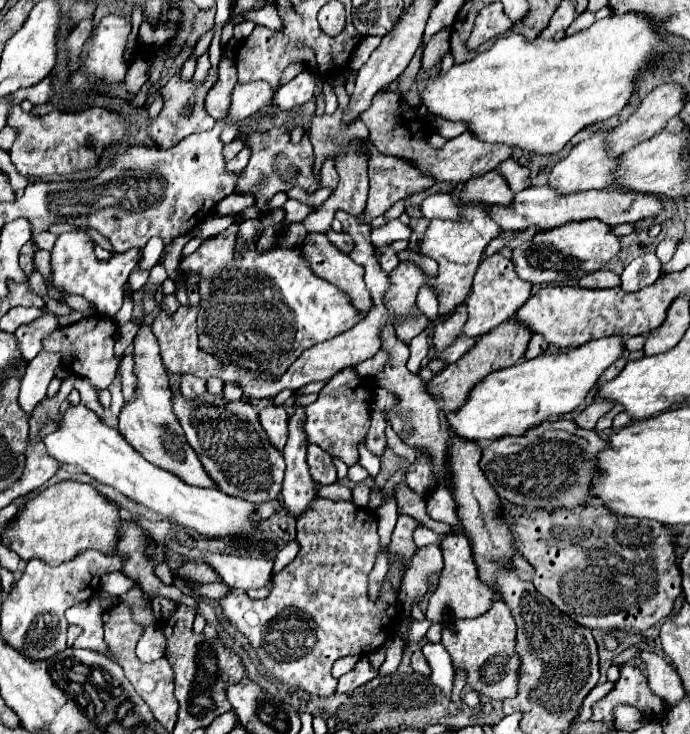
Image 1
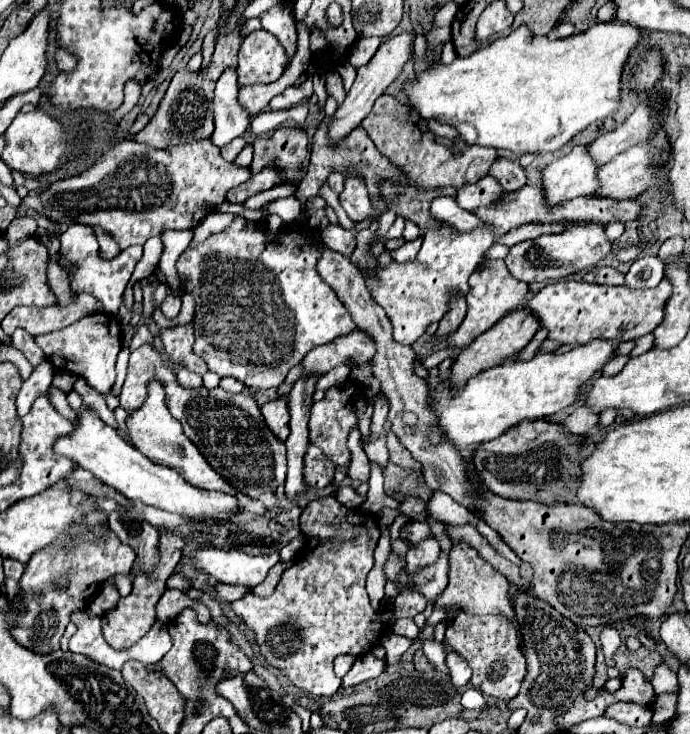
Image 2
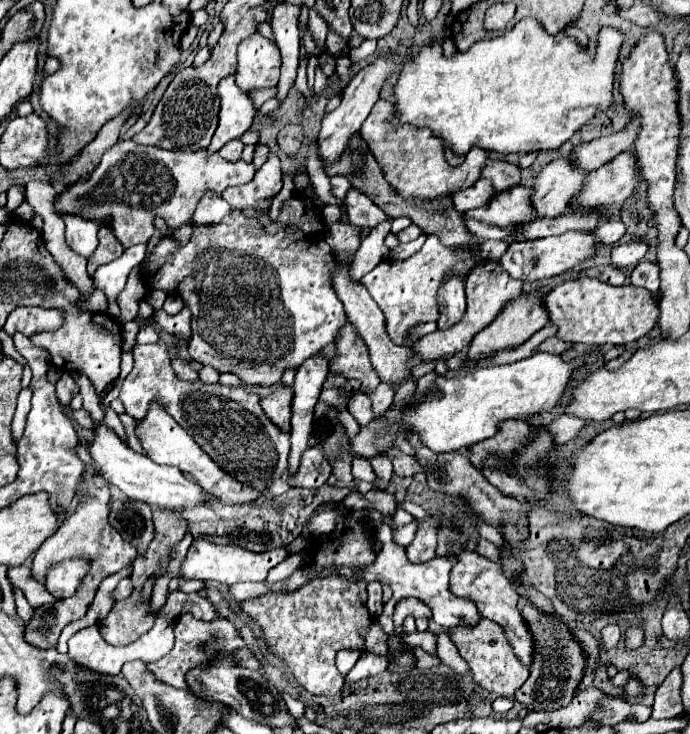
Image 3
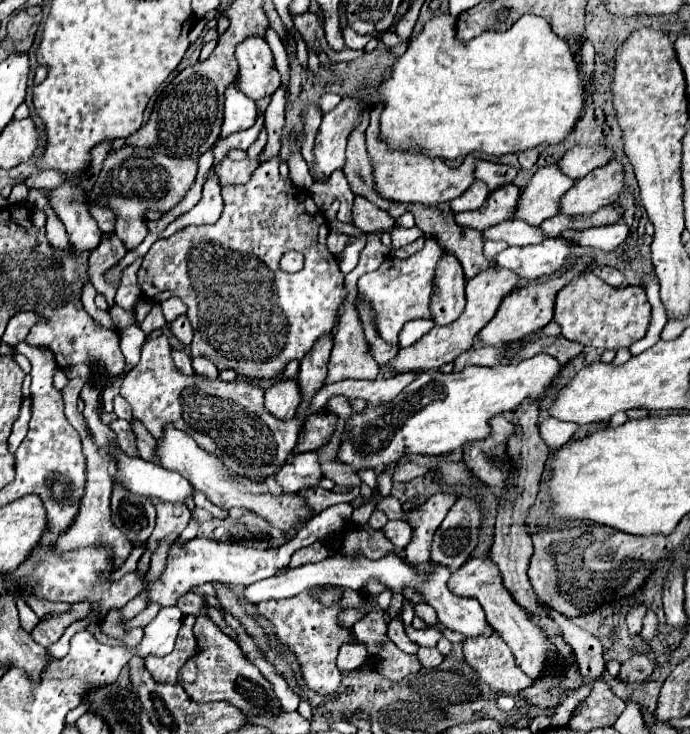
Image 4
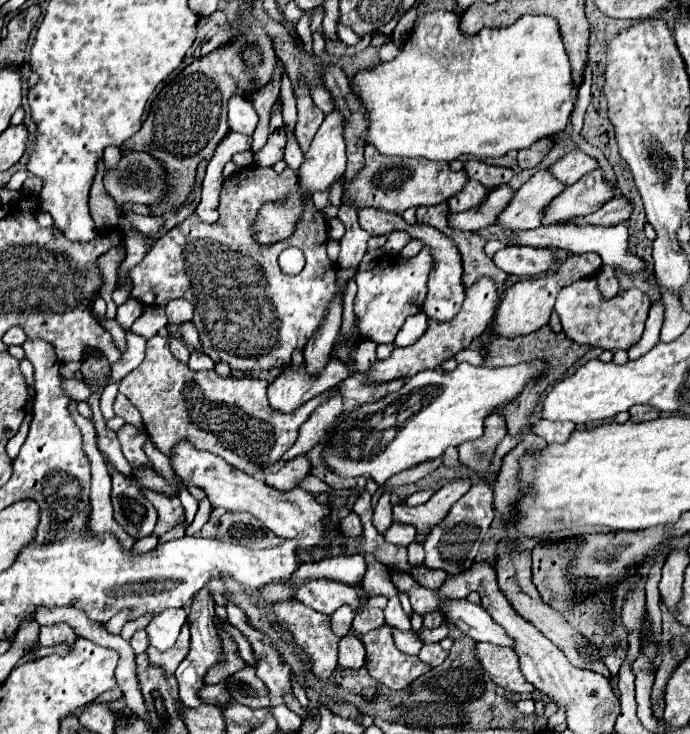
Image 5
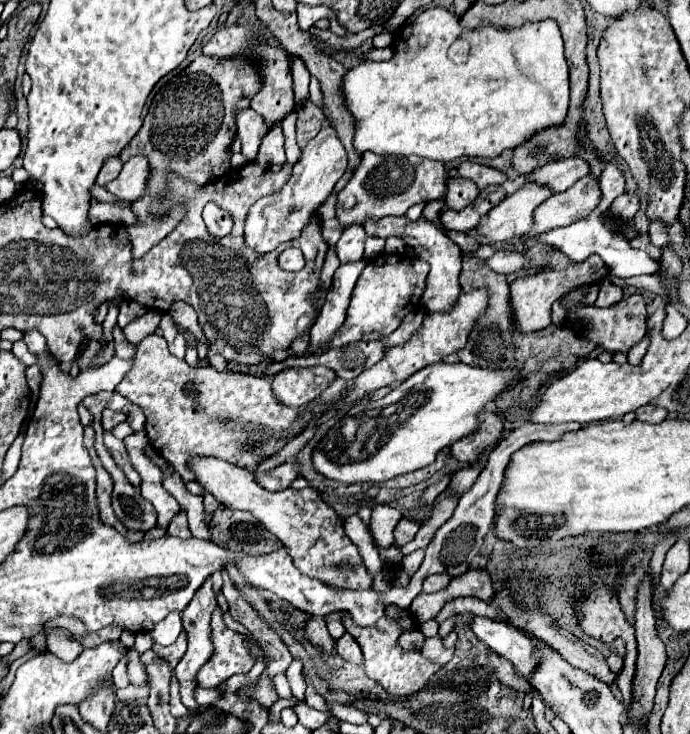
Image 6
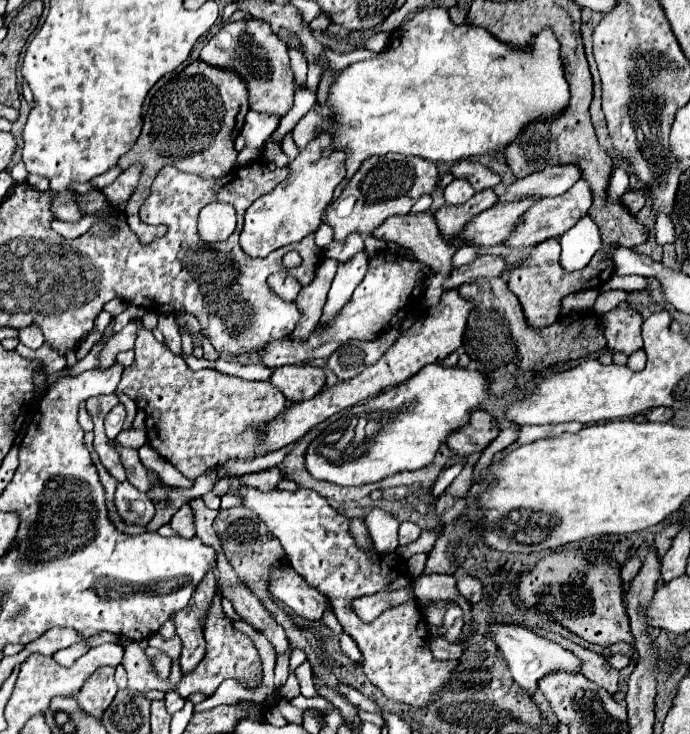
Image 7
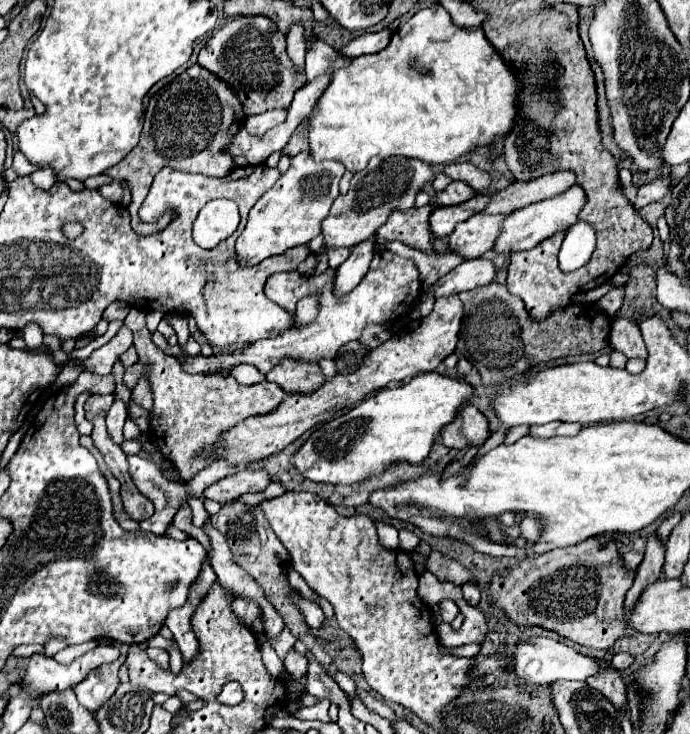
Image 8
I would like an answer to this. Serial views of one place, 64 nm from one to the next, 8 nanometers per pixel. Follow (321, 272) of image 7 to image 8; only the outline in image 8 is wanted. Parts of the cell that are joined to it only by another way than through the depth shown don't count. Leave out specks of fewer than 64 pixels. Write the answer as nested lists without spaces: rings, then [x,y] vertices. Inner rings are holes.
[[[308,294],[296,304],[296,328],[302,328],[316,320],[320,310],[320,294]]]

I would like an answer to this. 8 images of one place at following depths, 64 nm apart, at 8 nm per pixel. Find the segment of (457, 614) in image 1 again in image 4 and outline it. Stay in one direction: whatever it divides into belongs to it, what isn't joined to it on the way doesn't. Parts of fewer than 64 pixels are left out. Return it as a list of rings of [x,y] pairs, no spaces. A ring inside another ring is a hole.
[[[474,556],[468,558],[456,572],[452,572],[450,590],[458,596],[476,598],[480,602],[488,624],[500,632],[500,636],[504,638],[504,642],[510,646],[510,650],[514,654],[516,664],[532,680],[534,680],[534,676],[538,676],[538,672],[546,670],[546,660],[554,660],[554,656],[560,656],[556,646],[550,640],[546,640],[544,630],[540,630],[540,626],[536,628],[534,622],[526,616],[526,612],[520,608],[520,604],[514,602],[508,588],[502,584],[498,566],[494,566],[494,562],[490,558],[474,558]]]

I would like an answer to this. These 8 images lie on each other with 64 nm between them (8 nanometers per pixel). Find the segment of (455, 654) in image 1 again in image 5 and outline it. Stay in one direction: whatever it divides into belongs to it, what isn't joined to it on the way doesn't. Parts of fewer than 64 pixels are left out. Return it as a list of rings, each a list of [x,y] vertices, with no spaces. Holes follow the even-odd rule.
[[[476,642],[474,658],[482,666],[482,670],[494,680],[496,686],[516,694],[534,692],[534,686],[526,682],[526,678],[522,676],[518,656],[514,654],[512,648],[496,646],[490,642]]]

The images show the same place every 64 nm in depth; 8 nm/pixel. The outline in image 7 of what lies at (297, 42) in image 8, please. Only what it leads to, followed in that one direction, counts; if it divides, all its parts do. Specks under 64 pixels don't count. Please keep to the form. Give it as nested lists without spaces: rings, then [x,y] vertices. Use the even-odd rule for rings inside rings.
[[[290,50],[290,66],[292,66],[292,72],[294,72],[296,86],[298,88],[304,88],[306,86],[306,70],[308,70],[308,64],[306,64],[306,58],[302,56],[302,52]]]

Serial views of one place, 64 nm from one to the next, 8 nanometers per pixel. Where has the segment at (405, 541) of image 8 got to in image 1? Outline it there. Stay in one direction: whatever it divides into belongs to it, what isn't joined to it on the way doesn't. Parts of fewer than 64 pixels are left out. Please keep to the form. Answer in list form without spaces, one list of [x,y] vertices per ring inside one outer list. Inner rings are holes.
[[[418,526],[416,528],[416,532],[414,532],[414,544],[418,548],[424,548],[428,544],[438,544],[438,542],[440,542],[440,536],[436,532],[432,532],[430,528],[426,528],[426,526]]]

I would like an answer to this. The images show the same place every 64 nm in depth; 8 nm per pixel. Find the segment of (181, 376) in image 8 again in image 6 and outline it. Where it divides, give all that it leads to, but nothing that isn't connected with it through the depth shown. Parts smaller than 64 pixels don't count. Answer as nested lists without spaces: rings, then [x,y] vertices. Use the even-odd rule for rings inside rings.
[[[156,334],[148,336],[138,344],[136,356],[138,360],[134,362],[134,368],[124,376],[116,392],[120,392],[130,402],[142,408],[146,416],[146,434],[150,444],[162,458],[174,464],[182,478],[190,476],[190,472],[184,466],[190,456],[214,456],[230,460],[240,468],[256,468],[262,460],[278,454],[286,446],[286,434],[290,432],[290,426],[302,418],[306,408],[286,408],[278,404],[270,392],[270,378],[230,370],[216,372],[212,366],[192,368],[184,360],[172,356],[166,340]]]

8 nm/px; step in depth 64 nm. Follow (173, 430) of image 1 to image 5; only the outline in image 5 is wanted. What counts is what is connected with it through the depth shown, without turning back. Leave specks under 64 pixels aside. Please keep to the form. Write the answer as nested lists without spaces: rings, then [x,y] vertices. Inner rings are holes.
[[[180,440],[174,444],[170,450],[170,464],[174,472],[188,484],[194,484],[202,488],[212,502],[214,508],[224,508],[224,510],[238,510],[238,512],[250,512],[258,520],[264,522],[266,528],[270,528],[274,534],[282,538],[296,538],[298,540],[298,560],[300,562],[314,562],[310,556],[310,550],[314,546],[328,546],[330,552],[328,556],[342,554],[340,544],[342,544],[342,532],[326,532],[322,528],[322,518],[328,516],[330,508],[318,504],[312,494],[308,494],[302,488],[294,488],[290,492],[280,492],[270,488],[266,482],[256,480],[252,476],[246,476],[244,472],[238,472],[236,468],[230,468],[220,456],[214,456],[210,452],[200,452],[192,446],[188,440]]]

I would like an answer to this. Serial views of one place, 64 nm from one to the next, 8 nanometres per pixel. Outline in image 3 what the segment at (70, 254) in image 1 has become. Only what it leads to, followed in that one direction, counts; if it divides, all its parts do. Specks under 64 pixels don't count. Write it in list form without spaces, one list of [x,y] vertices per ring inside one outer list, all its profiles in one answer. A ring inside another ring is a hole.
[[[62,216],[66,222],[66,244],[86,260],[94,254],[98,246],[98,224],[94,220],[82,220],[78,216]],[[136,244],[132,248],[126,248],[124,254],[120,258],[116,258],[110,264],[98,266],[94,276],[92,276],[92,286],[94,290],[102,290],[108,298],[108,304],[116,302],[118,294],[124,290],[128,274],[132,272],[132,268],[136,264],[140,264],[144,260],[144,250],[146,244]]]

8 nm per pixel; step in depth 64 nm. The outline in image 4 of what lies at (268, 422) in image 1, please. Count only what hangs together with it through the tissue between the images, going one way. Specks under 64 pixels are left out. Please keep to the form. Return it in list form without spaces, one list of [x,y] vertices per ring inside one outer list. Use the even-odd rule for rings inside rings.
[[[280,380],[272,384],[264,394],[266,410],[284,422],[290,420],[290,416],[294,416],[294,408],[298,406],[298,400],[300,400],[300,392],[296,380]]]

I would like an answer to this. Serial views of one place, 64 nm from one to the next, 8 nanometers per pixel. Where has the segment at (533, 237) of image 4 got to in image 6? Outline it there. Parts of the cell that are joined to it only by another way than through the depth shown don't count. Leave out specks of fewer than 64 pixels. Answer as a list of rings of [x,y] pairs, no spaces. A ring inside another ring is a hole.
[[[592,212],[588,218],[578,220],[578,222],[570,224],[570,226],[554,228],[554,230],[548,230],[548,232],[538,234],[538,236],[536,236],[536,242],[538,242],[538,244],[548,244],[548,246],[552,246],[552,248],[562,250],[562,252],[564,252],[570,260],[574,260],[574,262],[582,262],[582,260],[586,260],[588,256],[598,254],[598,256],[606,262],[608,270],[610,270],[614,276],[618,276],[618,278],[630,278],[630,276],[638,276],[638,274],[656,274],[656,270],[658,270],[658,262],[656,262],[656,260],[652,260],[646,252],[640,252],[640,250],[630,248],[628,238],[626,238],[622,232],[618,232],[618,228],[616,228],[616,230],[610,228],[610,226],[606,228],[606,226],[598,220],[598,214],[594,214],[594,212]]]

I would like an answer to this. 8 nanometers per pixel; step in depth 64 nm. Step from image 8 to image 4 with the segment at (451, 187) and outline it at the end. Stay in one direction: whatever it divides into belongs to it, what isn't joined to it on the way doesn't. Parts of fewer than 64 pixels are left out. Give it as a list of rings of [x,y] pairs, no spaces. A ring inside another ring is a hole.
[[[474,180],[474,184],[462,196],[450,200],[450,206],[456,214],[466,210],[476,210],[488,200],[488,196],[490,196],[490,188],[482,180]]]

